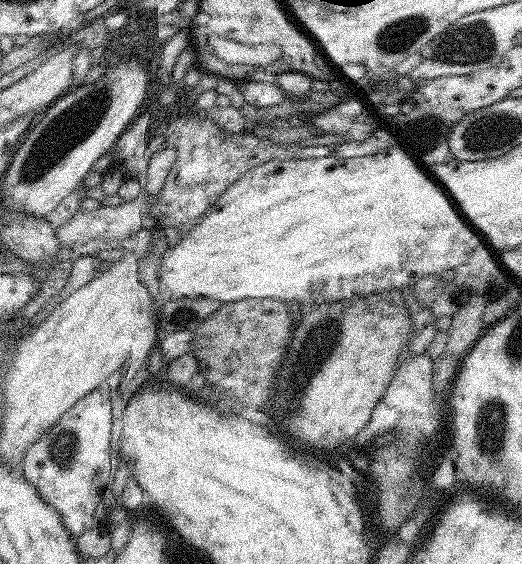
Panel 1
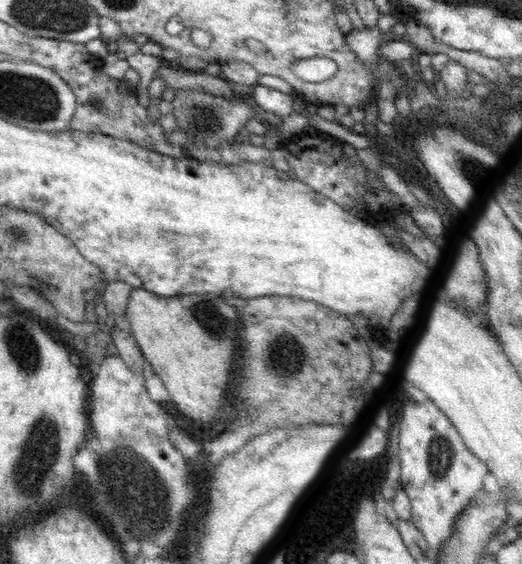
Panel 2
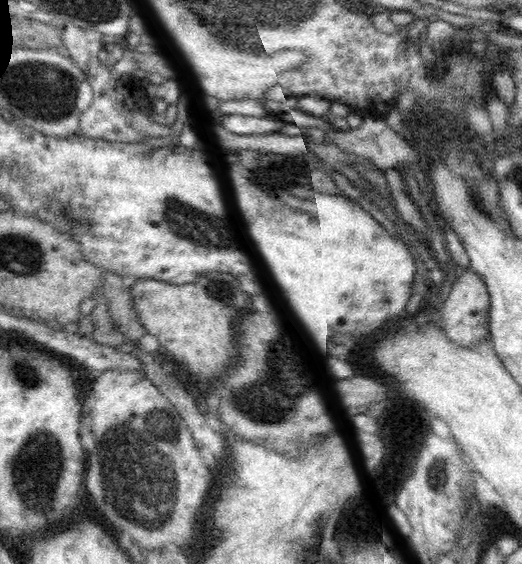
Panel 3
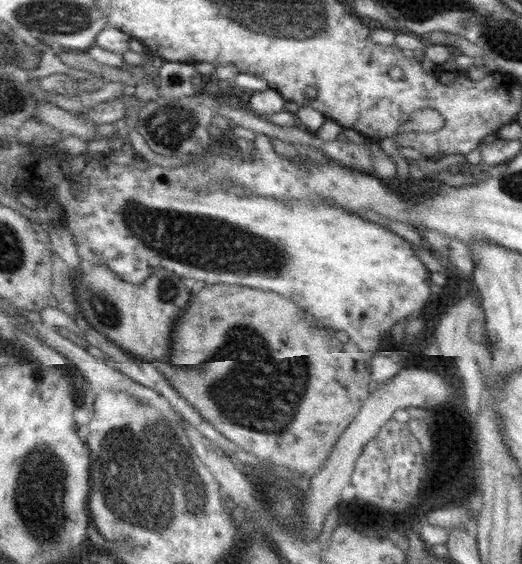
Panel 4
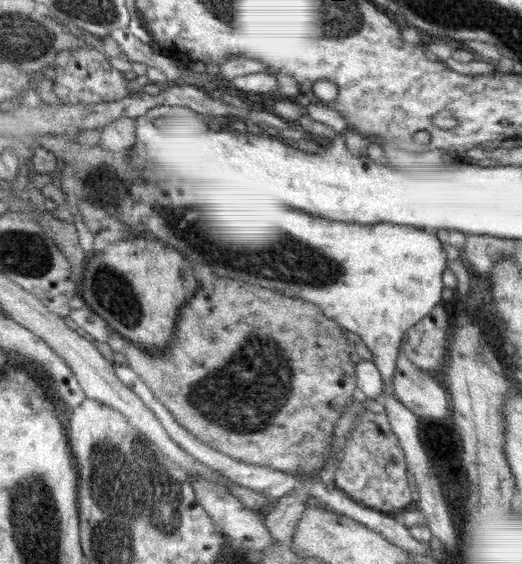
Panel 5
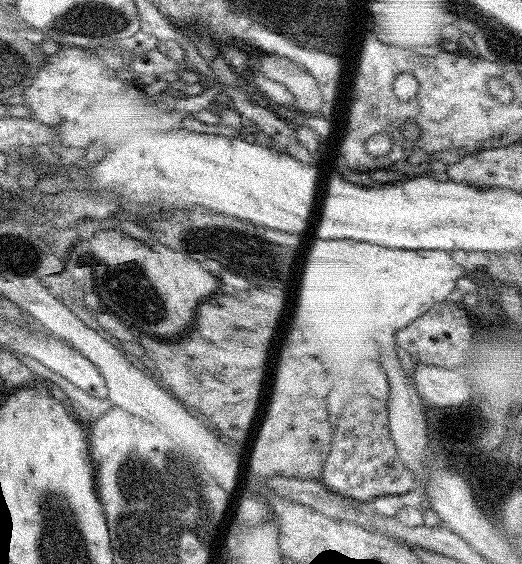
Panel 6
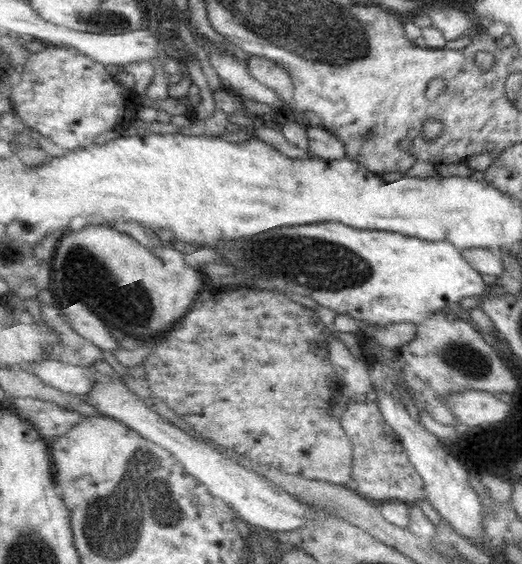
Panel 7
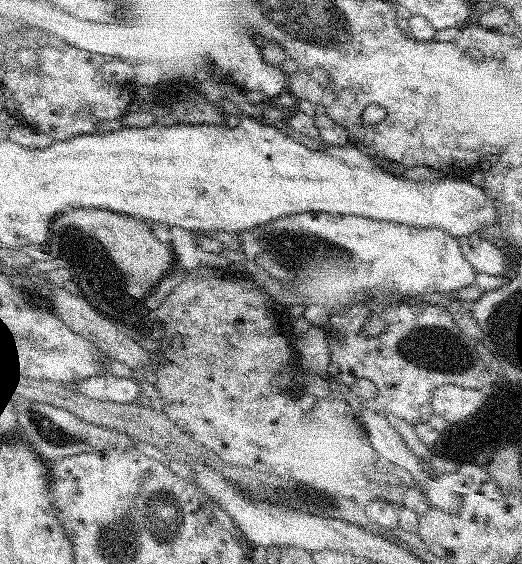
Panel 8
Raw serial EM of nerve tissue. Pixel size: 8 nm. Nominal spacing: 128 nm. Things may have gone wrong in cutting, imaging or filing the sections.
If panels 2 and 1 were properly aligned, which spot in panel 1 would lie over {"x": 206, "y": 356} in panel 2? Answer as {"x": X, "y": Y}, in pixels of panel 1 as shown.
{"x": 331, "y": 372}

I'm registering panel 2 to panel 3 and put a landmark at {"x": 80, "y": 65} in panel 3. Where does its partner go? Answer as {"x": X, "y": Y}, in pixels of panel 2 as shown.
{"x": 61, "y": 75}

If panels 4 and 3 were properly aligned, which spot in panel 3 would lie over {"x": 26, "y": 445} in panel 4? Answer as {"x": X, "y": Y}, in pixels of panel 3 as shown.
{"x": 19, "y": 444}

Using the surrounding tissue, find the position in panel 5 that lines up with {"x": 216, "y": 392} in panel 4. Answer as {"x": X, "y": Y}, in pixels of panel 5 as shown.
{"x": 192, "y": 399}

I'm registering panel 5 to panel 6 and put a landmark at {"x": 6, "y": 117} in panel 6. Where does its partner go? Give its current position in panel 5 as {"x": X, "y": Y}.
{"x": 21, "y": 98}

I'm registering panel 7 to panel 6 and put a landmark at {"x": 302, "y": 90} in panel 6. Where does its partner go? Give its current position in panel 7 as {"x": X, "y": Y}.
{"x": 276, "y": 89}

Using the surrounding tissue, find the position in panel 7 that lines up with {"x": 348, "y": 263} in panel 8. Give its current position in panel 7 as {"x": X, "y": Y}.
{"x": 366, "y": 271}

